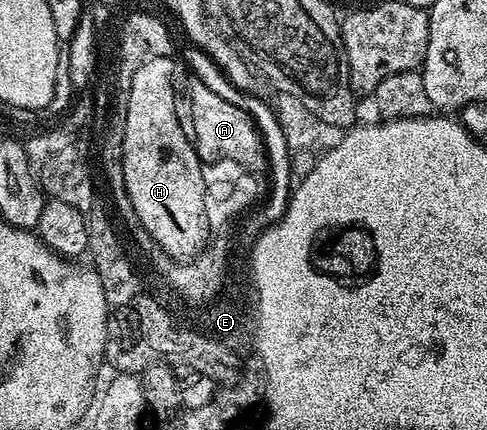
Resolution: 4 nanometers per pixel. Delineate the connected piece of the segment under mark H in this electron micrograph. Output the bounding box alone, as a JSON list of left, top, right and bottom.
[122,56,205,254]

